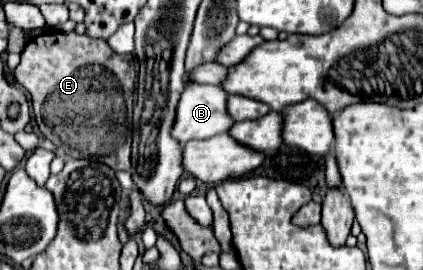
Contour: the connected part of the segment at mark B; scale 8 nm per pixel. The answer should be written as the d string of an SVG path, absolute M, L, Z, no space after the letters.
M196 83L186 85L176 107L176 119L170 135L184 145L190 139L208 139L218 133L226 133L234 125L234 121L226 113L226 97L228 93L224 93L224 89L216 85L196 85Z

